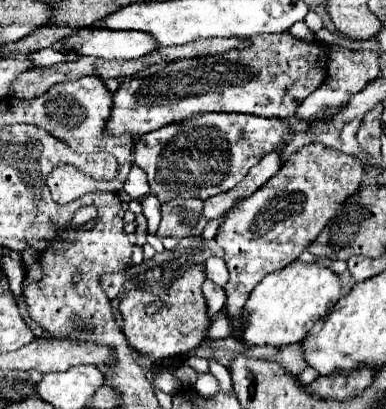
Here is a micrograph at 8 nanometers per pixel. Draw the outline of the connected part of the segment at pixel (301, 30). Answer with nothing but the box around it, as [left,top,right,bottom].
[289,21,314,41]

